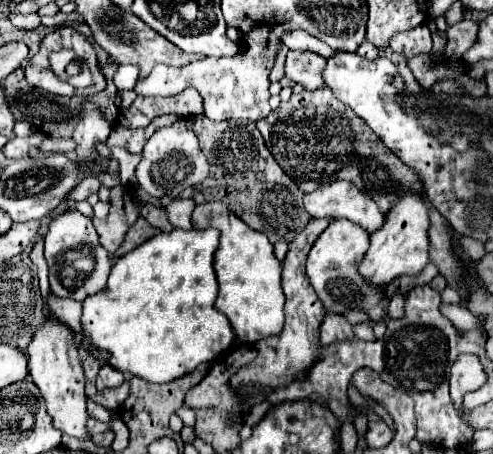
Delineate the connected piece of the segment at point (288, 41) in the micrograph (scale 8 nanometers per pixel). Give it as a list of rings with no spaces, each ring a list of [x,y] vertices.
[[[288,31],[286,35],[282,35],[282,43],[290,49],[306,49],[306,51],[314,51],[318,55],[332,55],[334,49],[330,49],[326,43],[318,41],[312,35],[306,35],[304,31]]]

